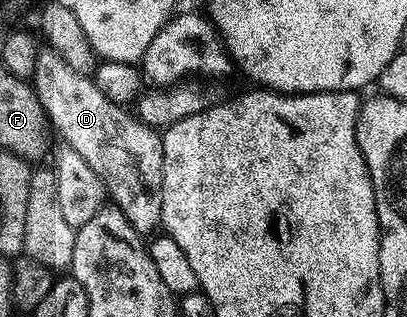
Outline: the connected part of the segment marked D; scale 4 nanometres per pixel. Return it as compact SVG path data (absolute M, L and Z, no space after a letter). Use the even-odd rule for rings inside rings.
M50 48L39 51L33 89L47 113L52 131L67 141L71 149L68 151L97 172L110 201L118 206L137 233L154 235L163 221L163 139L160 131L146 126L132 111L131 115L127 106L109 100L109 96L95 86L94 77L69 68L63 57Z

